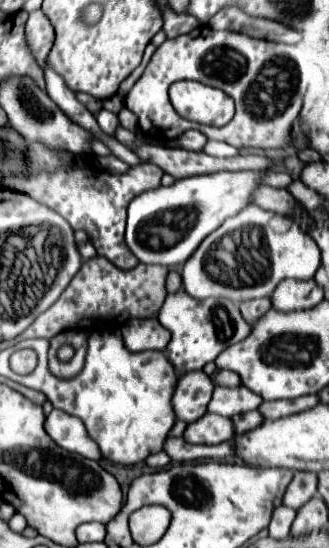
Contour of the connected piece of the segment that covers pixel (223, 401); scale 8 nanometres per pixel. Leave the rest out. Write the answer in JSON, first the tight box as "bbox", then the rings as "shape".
{"bbox":[207,388,261,418],"shape":[[[215,388],[213,398],[207,406],[207,412],[233,418],[237,414],[257,410],[261,406],[261,396],[251,392],[249,388]]]}

